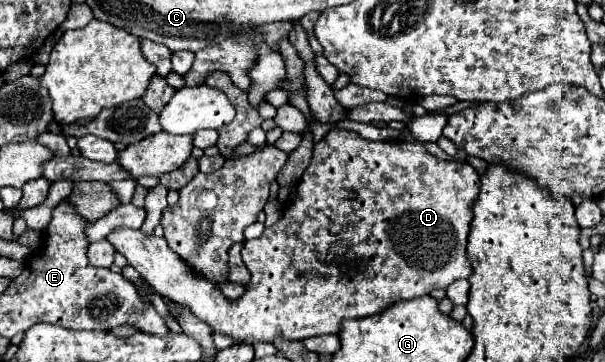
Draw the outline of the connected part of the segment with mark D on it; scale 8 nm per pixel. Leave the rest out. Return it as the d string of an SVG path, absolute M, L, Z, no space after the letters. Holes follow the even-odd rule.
M330 128L328 134L314 146L314 154L310 160L310 166L304 170L300 182L296 184L296 198L286 206L282 218L266 228L262 232L260 238L256 240L248 240L244 242L242 248L242 258L246 268L252 274L250 286L246 288L246 294L236 300L236 302L228 302L220 288L216 288L216 284L208 284L208 280L196 276L186 264L184 260L180 260L166 244L164 238L158 236L148 236L142 234L140 230L132 230L132 228L116 228L114 232L110 232L110 236L106 238L116 252L120 252L128 264L132 268L136 268L136 272L140 272L142 280L148 282L156 292L160 292L162 296L168 296L170 300L184 304L192 310L194 316L198 316L202 322L206 322L214 332L222 332L222 334L230 334L236 338L236 342L244 342L244 344L252 344L254 340L262 340L262 342L272 342L276 336L286 338L286 340L306 340L312 336L322 336L322 334L340 334L342 328L342 320L346 318L364 318L364 316L372 316L372 314L380 314L386 308L390 308L396 302L402 300L414 300L418 296L426 296L436 288L448 288L454 280L460 278L468 278L472 274L472 266L468 262L468 254L466 254L466 240L468 240L468 232L470 232L470 222L474 218L472 212L472 204L478 198L478 186L480 186L480 176L478 172L470 166L470 164L462 164L462 162L448 162L448 160L440 160L436 156L432 156L422 144L410 144L410 142L402 142L402 140L382 140L382 142L372 142L372 140L364 140L360 134L350 132L350 130L342 130L342 128ZM342 264L348 264L348 272L340 270Z

